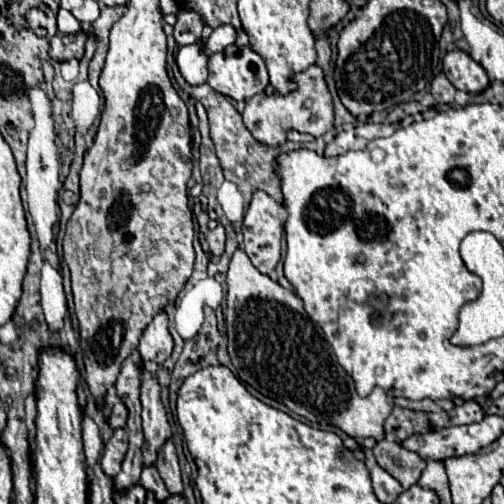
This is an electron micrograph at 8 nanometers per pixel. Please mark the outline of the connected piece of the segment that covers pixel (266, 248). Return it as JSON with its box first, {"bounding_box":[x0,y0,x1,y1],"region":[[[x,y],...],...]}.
{"bounding_box":[243,192,283,278],"region":[[[255,192],[249,210],[243,218],[243,250],[253,266],[275,278],[275,268],[281,260],[283,240],[283,208],[267,194]]]}

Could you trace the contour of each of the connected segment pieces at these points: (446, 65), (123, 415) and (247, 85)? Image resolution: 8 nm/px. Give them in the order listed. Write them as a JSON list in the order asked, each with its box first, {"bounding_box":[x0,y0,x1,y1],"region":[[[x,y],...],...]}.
[{"bounding_box":[443,50,489,94],"region":[[[463,50],[447,52],[447,56],[443,58],[443,72],[457,90],[463,90],[469,94],[479,94],[489,86],[489,78],[483,66],[479,66]]]},{"bounding_box":[109,402,127,430],"region":[[[117,402],[117,404],[113,406],[111,416],[109,416],[109,426],[111,426],[113,430],[127,426],[127,408],[125,408],[123,402]]]},{"bounding_box":[207,46,269,100],"region":[[[227,46],[209,58],[207,84],[233,100],[249,100],[269,84],[265,62],[249,48]]]}]

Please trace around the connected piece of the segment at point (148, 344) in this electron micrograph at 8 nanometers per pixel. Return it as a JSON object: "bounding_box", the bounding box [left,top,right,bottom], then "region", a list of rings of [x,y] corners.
{"bounding_box":[137,312,173,364],"region":[[[159,312],[151,324],[143,330],[143,336],[137,346],[143,362],[163,364],[173,352],[173,338],[169,334],[169,320],[165,312]]]}

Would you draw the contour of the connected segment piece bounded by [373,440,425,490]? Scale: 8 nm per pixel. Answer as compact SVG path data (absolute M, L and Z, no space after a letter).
M379 440L373 448L373 454L377 464L395 480L399 480L405 490L421 478L421 472L425 468L425 462L415 452L403 450L397 442Z

